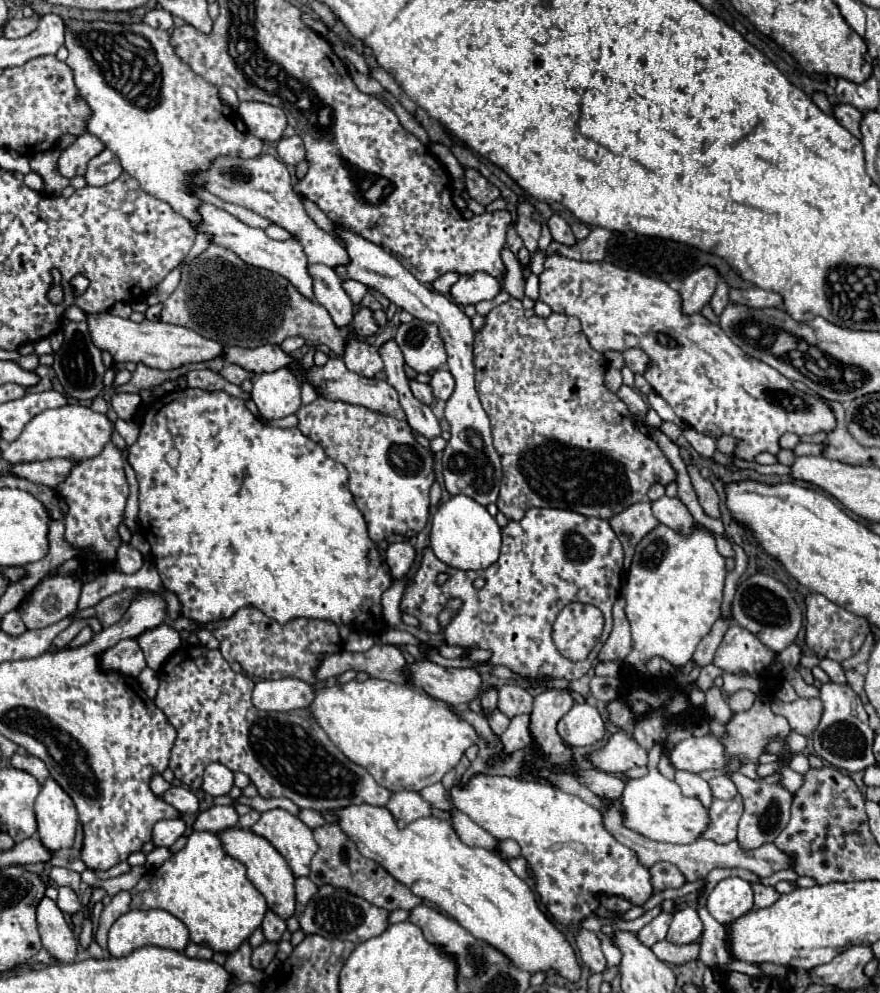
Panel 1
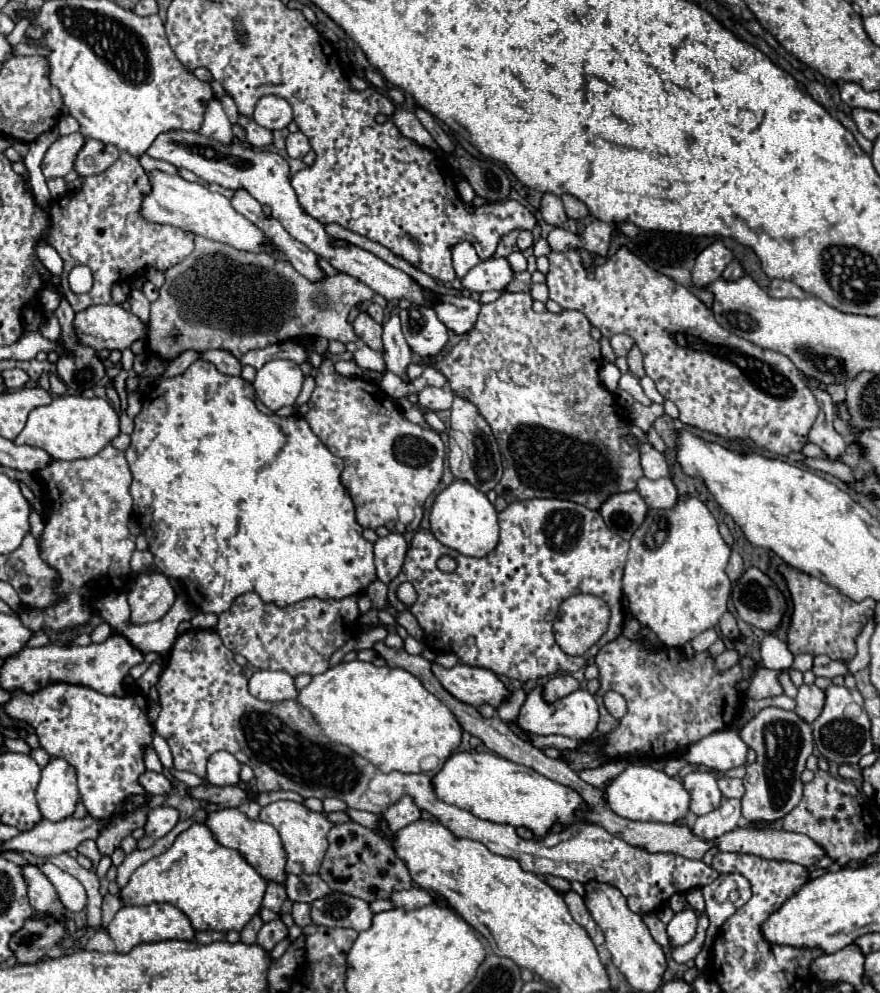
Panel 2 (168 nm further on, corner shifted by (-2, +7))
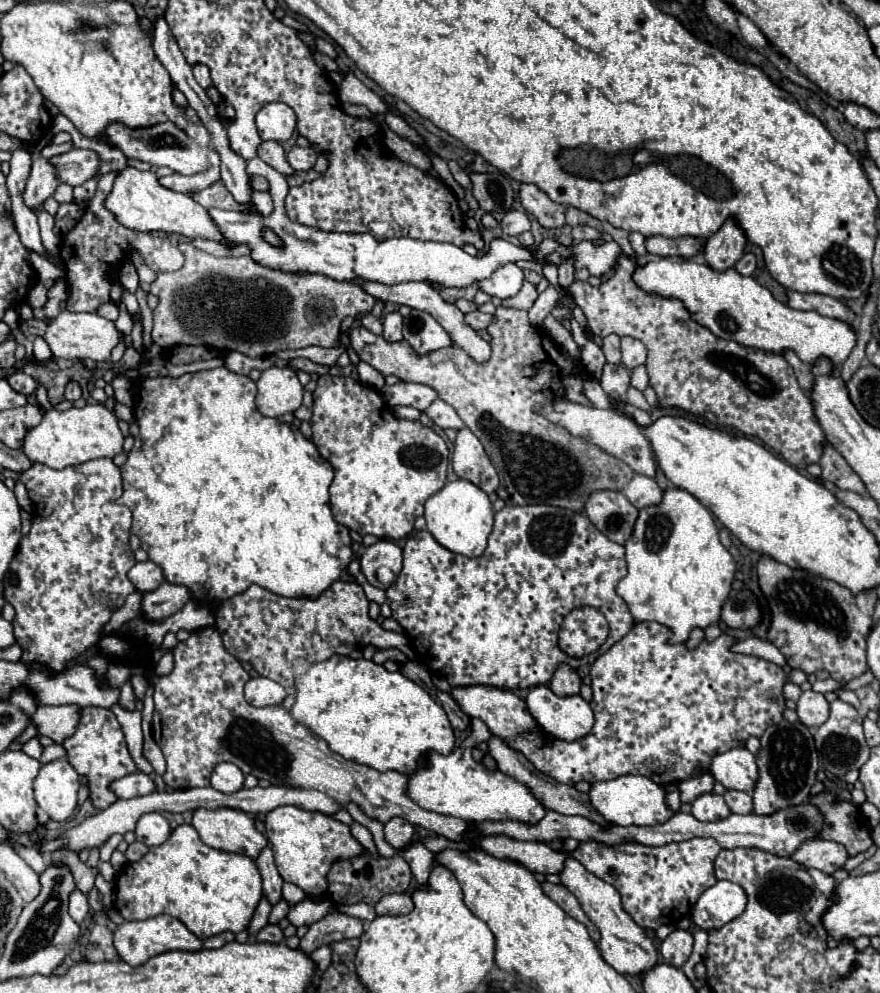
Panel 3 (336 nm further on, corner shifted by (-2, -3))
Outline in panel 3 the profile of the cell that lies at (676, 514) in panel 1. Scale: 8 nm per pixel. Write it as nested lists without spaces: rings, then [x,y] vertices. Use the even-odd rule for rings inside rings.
[[[639,474],[633,476],[629,486],[623,490],[623,494],[639,510],[649,508],[649,506],[657,506],[663,498],[663,490],[659,488],[659,484],[653,478],[645,478]]]

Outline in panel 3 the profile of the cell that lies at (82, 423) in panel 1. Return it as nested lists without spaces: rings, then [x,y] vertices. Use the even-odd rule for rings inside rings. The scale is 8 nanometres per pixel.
[[[87,404],[83,408],[47,410],[39,426],[31,428],[23,440],[23,452],[49,468],[63,470],[67,466],[83,464],[95,458],[113,458],[123,450],[123,434],[117,426],[117,416],[103,404]]]

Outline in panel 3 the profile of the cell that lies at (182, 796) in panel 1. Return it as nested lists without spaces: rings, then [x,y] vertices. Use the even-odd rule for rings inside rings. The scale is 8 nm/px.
[[[135,772],[129,774],[117,782],[111,784],[111,790],[119,796],[119,798],[135,798],[135,796],[147,796],[151,792],[155,792],[155,782],[151,776]]]

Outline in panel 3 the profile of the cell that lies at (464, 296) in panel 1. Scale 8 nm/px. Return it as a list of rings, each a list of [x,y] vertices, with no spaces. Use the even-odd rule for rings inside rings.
[[[505,264],[497,268],[489,278],[479,282],[479,290],[497,298],[511,298],[519,292],[523,284],[523,270],[515,264]]]

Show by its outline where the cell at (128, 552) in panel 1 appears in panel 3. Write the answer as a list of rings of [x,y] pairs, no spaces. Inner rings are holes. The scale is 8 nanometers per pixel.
[[[147,560],[147,562],[137,562],[131,570],[129,570],[129,580],[133,582],[133,586],[139,590],[139,592],[149,592],[149,590],[155,590],[157,586],[161,586],[165,582],[163,578],[163,572],[161,568]]]

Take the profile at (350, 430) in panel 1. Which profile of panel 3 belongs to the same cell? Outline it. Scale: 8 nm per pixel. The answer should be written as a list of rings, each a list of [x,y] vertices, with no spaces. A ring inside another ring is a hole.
[[[319,376],[311,428],[319,454],[335,470],[329,488],[335,520],[361,536],[407,538],[427,498],[445,486],[449,464],[445,440],[421,422],[397,418],[379,392],[347,376]]]

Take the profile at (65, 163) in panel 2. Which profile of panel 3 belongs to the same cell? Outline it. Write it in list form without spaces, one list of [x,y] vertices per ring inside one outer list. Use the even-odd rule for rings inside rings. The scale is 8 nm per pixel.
[[[35,156],[33,168],[27,180],[27,188],[23,192],[23,202],[29,208],[39,208],[49,196],[53,196],[57,186],[59,186],[59,178],[57,178],[55,166],[43,156]]]

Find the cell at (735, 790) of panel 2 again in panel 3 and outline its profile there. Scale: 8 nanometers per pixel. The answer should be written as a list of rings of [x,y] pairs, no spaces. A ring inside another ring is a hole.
[[[725,790],[723,798],[725,798],[725,804],[729,806],[729,810],[733,814],[751,814],[751,810],[753,810],[753,800],[751,800],[749,792]]]

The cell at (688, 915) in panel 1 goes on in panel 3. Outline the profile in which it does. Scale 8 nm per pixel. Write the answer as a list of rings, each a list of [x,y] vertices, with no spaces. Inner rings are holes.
[[[673,930],[661,944],[661,956],[667,964],[681,968],[693,950],[693,934],[689,930]]]

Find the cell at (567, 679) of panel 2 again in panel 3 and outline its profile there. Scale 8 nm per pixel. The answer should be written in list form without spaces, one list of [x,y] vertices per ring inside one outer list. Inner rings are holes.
[[[561,666],[561,670],[557,670],[557,674],[553,676],[549,688],[557,696],[575,696],[575,694],[579,694],[581,678],[577,676],[577,672],[573,668]]]

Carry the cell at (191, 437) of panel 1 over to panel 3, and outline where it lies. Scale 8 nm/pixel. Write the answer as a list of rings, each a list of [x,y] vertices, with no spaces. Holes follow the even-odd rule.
[[[215,368],[195,374],[185,374],[181,378],[147,378],[141,380],[137,386],[139,398],[135,404],[135,420],[139,424],[139,436],[135,440],[133,450],[129,452],[129,458],[125,462],[125,470],[121,466],[123,474],[123,496],[121,502],[129,506],[133,512],[133,532],[141,540],[141,548],[149,554],[149,558],[161,566],[163,576],[171,584],[183,584],[191,592],[191,600],[199,606],[213,606],[215,602],[221,602],[225,598],[231,598],[235,594],[241,594],[247,590],[247,586],[257,584],[265,590],[283,596],[283,598],[319,598],[333,582],[355,582],[355,576],[349,574],[349,564],[355,558],[351,550],[351,536],[349,528],[339,524],[331,512],[329,504],[329,486],[333,482],[333,466],[321,458],[317,446],[305,438],[299,430],[293,426],[279,422],[275,418],[265,418],[259,414],[255,406],[255,382],[251,382],[247,376],[239,376],[229,372],[227,368]]]

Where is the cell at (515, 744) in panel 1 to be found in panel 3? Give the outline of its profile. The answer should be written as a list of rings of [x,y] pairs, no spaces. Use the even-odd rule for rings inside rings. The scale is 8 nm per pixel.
[[[537,686],[537,688],[533,688],[533,690],[527,694],[525,704],[527,704],[533,720],[537,722],[537,726],[541,728],[541,732],[543,732],[549,740],[577,742],[577,740],[585,738],[585,736],[591,732],[593,722],[595,722],[591,706],[589,706],[579,694],[577,694],[577,696],[561,698],[561,696],[555,696],[549,686]]]

